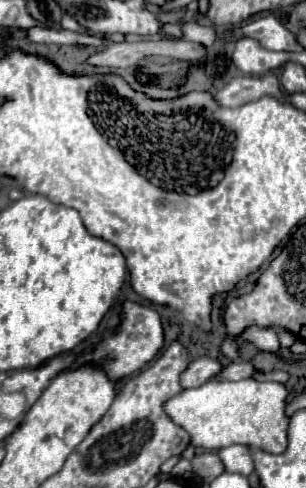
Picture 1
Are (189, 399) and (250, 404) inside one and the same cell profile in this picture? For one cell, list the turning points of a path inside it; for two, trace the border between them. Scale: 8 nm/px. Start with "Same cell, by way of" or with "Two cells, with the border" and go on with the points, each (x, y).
Same cell, by way of (219, 400), (240, 405)

